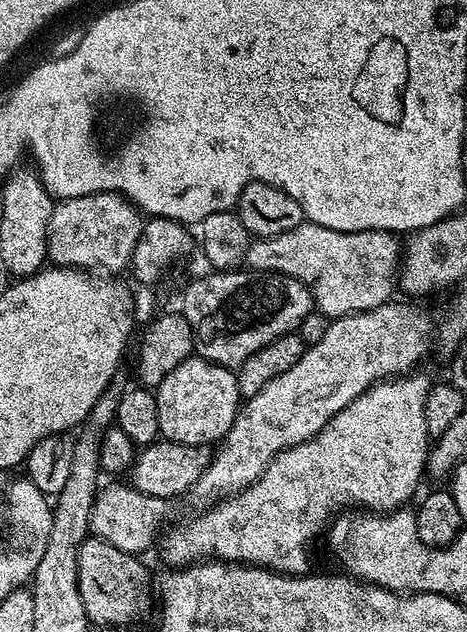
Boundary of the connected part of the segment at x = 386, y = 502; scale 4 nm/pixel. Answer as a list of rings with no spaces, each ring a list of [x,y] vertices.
[[[409,372],[401,377],[390,377],[383,381],[375,382],[374,385],[352,400],[342,411],[340,411],[314,438],[308,439],[304,443],[298,443],[294,447],[288,447],[280,451],[275,458],[267,464],[266,470],[259,478],[248,487],[244,487],[237,493],[233,493],[221,500],[215,501],[209,507],[207,514],[198,514],[191,522],[186,522],[182,527],[174,526],[170,531],[163,533],[157,539],[156,550],[162,553],[162,558],[167,562],[167,567],[181,568],[189,566],[195,562],[203,560],[217,560],[219,562],[237,562],[247,566],[261,566],[263,570],[274,570],[277,574],[289,574],[291,576],[302,576],[307,573],[310,566],[310,545],[314,542],[314,537],[318,533],[327,529],[328,523],[343,508],[365,508],[370,512],[389,512],[405,507],[406,502],[418,490],[418,485],[422,482],[422,473],[425,475],[430,461],[432,449],[432,435],[428,432],[426,423],[426,401],[430,395],[432,379],[426,374],[416,374]]]

